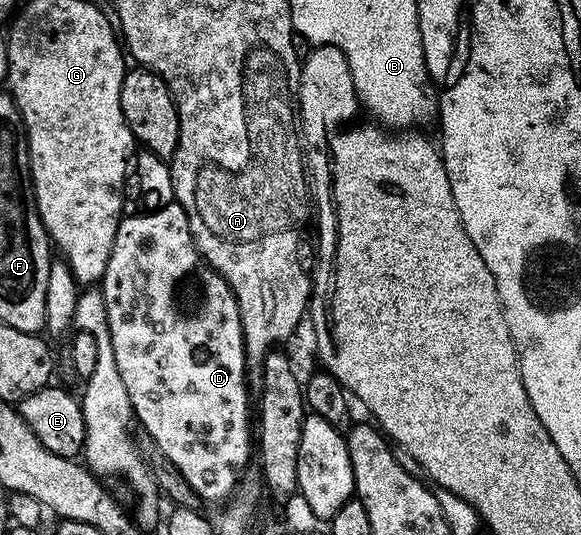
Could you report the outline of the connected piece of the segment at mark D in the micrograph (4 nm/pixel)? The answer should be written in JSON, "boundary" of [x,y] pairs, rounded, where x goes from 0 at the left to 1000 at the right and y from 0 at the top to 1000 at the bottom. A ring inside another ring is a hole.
{"boundary":[[[305,378],[289,379],[281,391],[256,394],[250,402],[217,400],[210,407],[198,436],[198,458],[191,465],[191,480],[184,488],[184,503],[181,516],[174,520],[170,542],[182,566],[184,607],[191,615],[191,652],[198,652],[198,682],[205,682],[205,705],[212,705],[212,720],[219,720],[219,742],[225,742],[229,774],[241,804],[244,798],[263,819],[265,832],[284,849],[286,862],[318,893],[320,907],[343,931],[355,933],[360,940],[375,938],[373,942],[392,935],[394,927],[408,916],[408,905],[422,886],[423,873],[430,871],[432,845],[439,836],[439,813],[432,804],[432,746],[429,753],[429,731],[422,725],[425,673],[418,615],[408,564],[391,525],[384,525],[380,514],[349,495],[339,462],[332,456],[322,398]]]}

